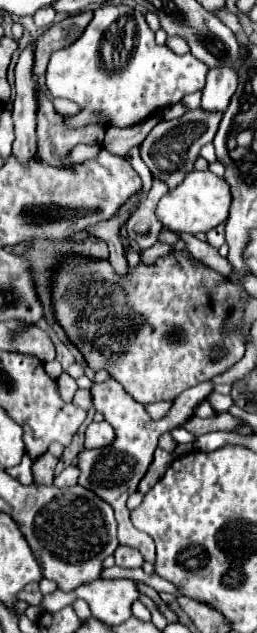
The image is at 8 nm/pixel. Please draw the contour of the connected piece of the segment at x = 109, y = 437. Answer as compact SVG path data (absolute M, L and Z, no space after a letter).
M91 422L87 426L87 434L85 434L85 448L105 448L113 442L115 438L115 430L111 424L103 422Z

